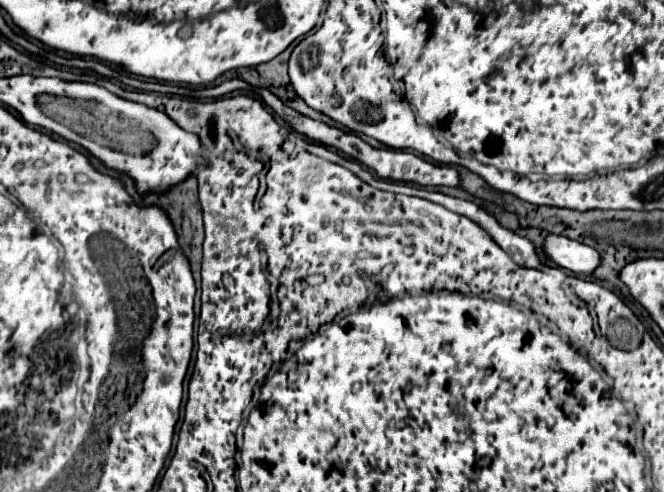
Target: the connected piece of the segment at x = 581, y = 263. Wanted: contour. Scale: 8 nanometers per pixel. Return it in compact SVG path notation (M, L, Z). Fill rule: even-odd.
M559 235L547 237L545 253L555 265L575 275L593 275L601 265L601 253L597 249Z

